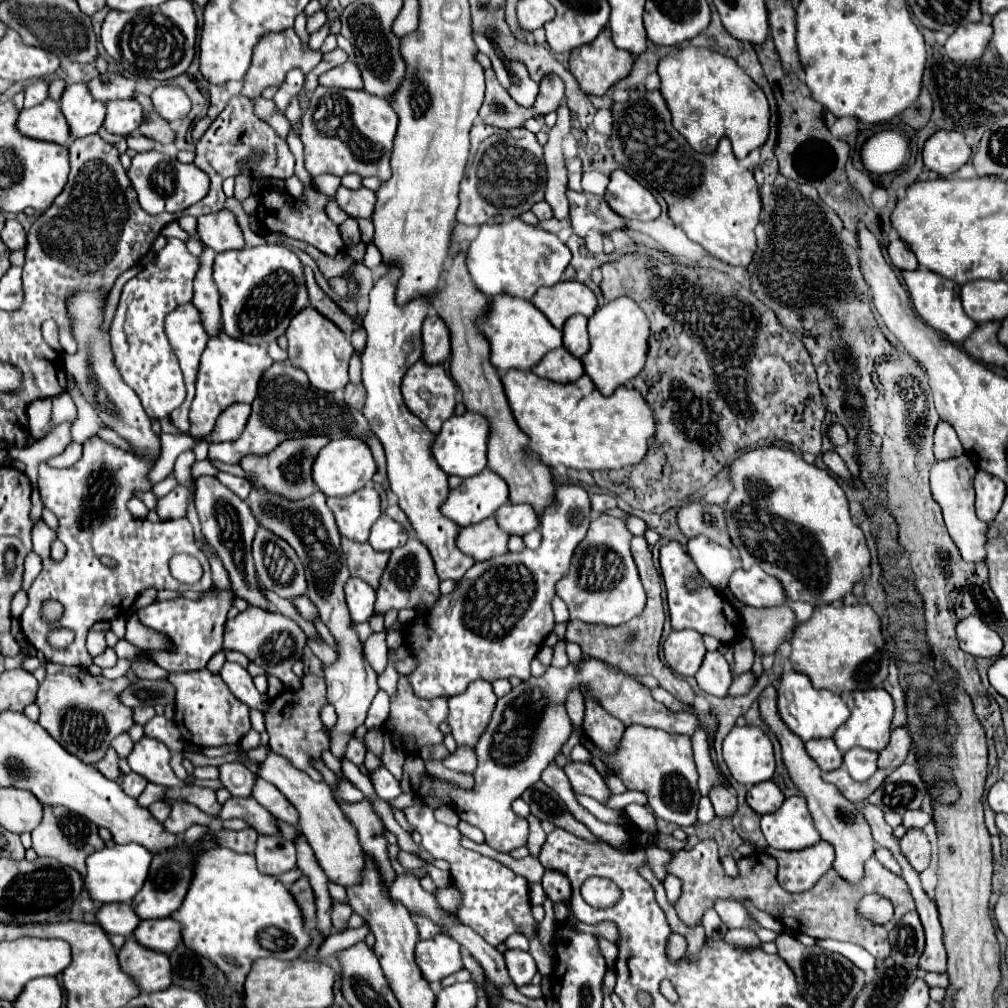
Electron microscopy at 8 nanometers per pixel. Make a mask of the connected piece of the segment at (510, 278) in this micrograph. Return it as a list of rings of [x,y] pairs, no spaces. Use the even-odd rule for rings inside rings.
[[[511,218],[501,224],[483,224],[479,236],[467,250],[467,270],[473,284],[485,294],[495,296],[501,292],[529,300],[537,288],[553,286],[559,282],[563,270],[571,260],[569,248],[557,238],[557,234],[545,232],[537,226],[525,224],[519,218]]]

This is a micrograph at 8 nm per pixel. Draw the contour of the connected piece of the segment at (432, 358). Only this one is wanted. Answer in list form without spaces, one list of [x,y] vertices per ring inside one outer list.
[[[431,308],[425,322],[423,322],[423,356],[421,360],[429,366],[441,364],[449,358],[451,346],[449,346],[449,330],[445,322],[437,316],[437,312]]]

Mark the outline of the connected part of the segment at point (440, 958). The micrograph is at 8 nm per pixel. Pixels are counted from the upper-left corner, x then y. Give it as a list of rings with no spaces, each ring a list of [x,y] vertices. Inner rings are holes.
[[[437,934],[431,940],[419,940],[415,962],[427,982],[441,982],[463,968],[461,946],[445,934]]]

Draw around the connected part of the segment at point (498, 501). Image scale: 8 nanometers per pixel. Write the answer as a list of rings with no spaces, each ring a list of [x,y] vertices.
[[[485,468],[481,474],[463,480],[459,488],[449,492],[445,504],[441,506],[441,514],[465,528],[493,516],[495,510],[507,502],[507,498],[507,484],[501,476]]]

